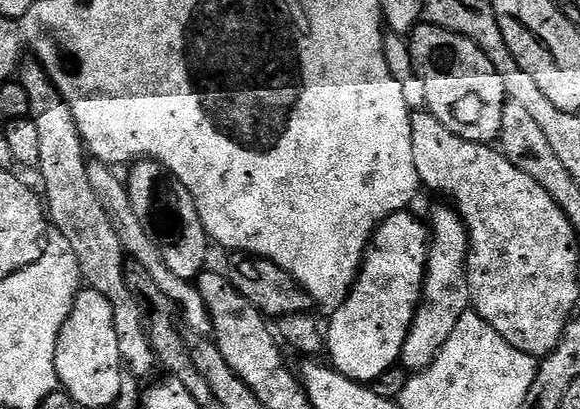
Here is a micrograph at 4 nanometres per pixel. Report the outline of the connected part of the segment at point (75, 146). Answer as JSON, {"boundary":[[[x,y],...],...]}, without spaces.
{"boundary":[[[33,57],[23,58],[17,72],[17,82],[22,84],[24,93],[28,93],[28,118],[36,125],[40,141],[40,161],[37,174],[42,174],[44,203],[48,208],[48,219],[53,230],[64,233],[76,261],[80,265],[83,284],[96,293],[104,293],[112,305],[112,317],[116,321],[116,337],[120,341],[120,357],[125,370],[138,379],[146,379],[156,371],[154,350],[148,341],[144,321],[132,293],[128,293],[126,265],[128,256],[100,205],[100,197],[92,190],[92,181],[88,181],[88,152],[82,141],[82,134],[72,117],[72,109],[64,101],[57,85],[48,77],[42,64]]]}

